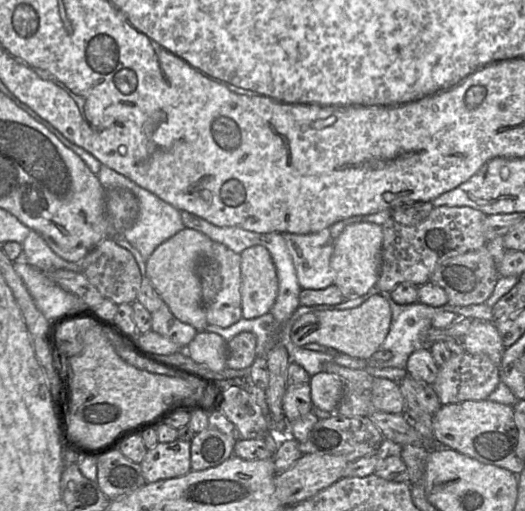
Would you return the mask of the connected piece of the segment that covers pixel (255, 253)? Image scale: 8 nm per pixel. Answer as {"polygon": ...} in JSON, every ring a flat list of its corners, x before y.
{"polygon":[[263,245,243,250,240,257,242,317,254,319,270,312,276,300,276,268]]}

